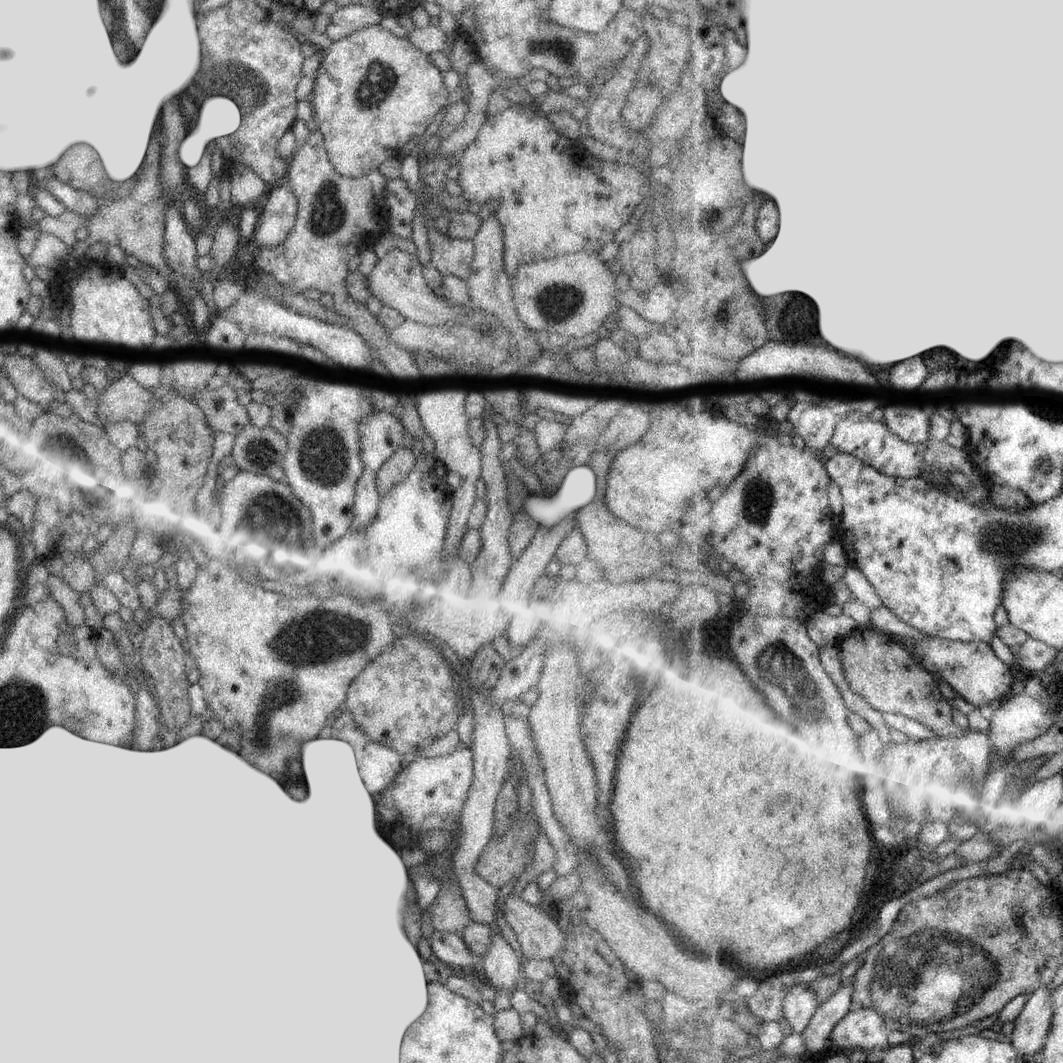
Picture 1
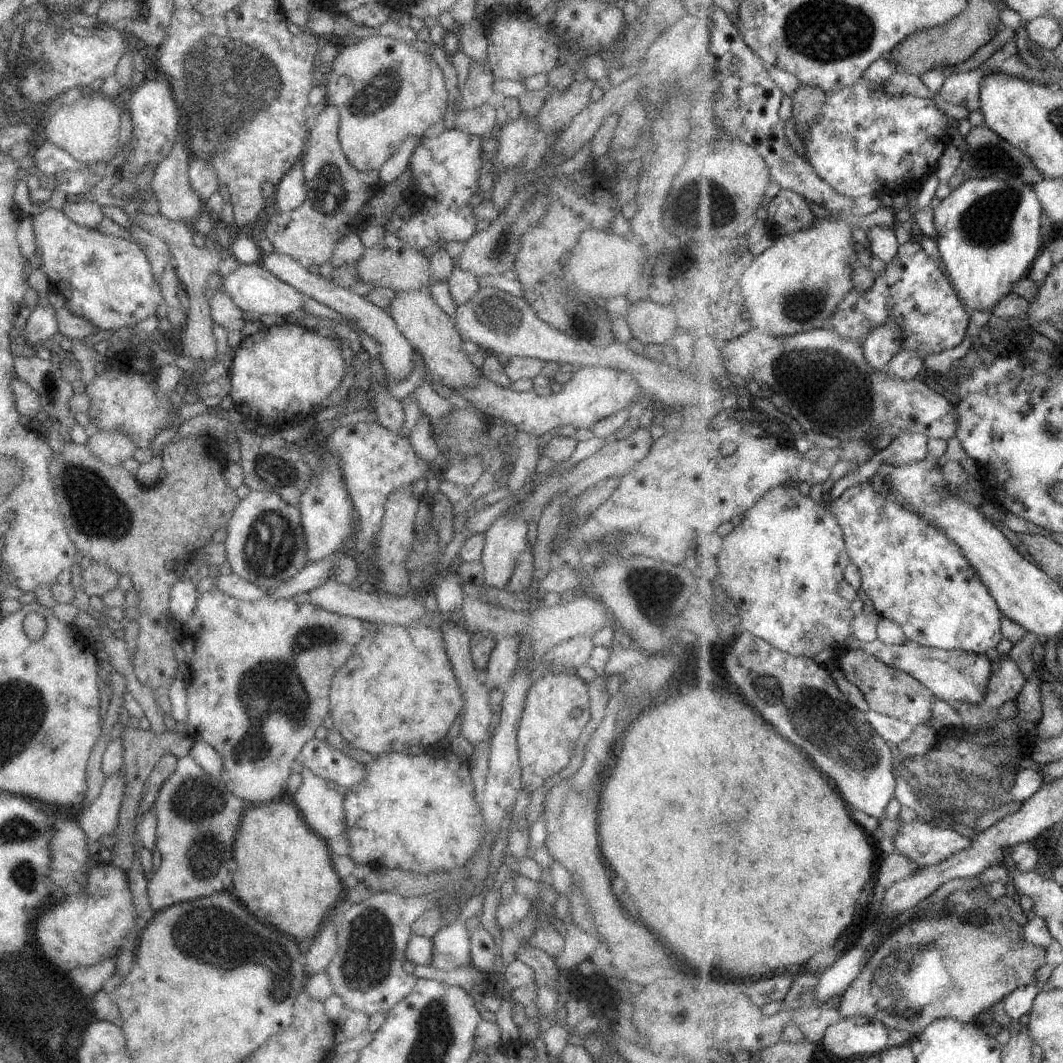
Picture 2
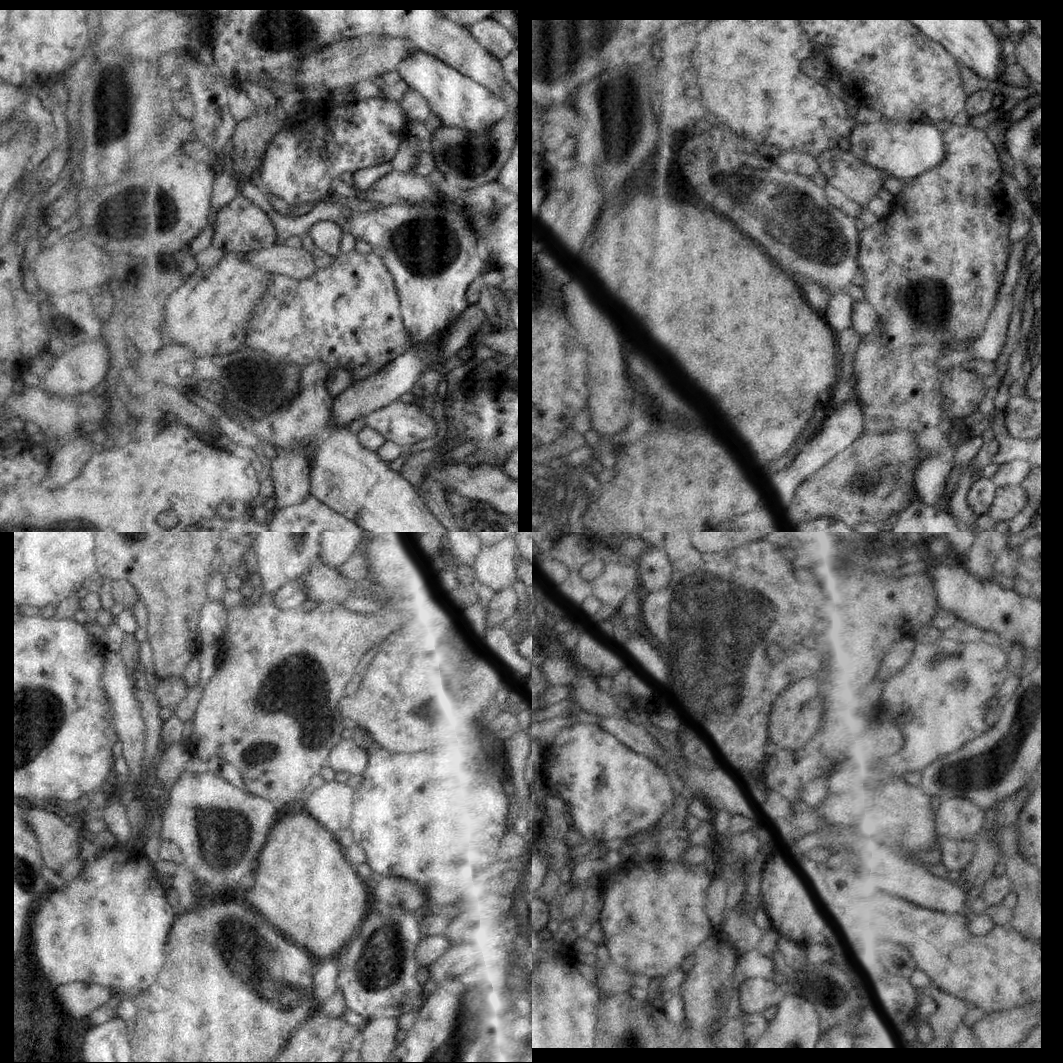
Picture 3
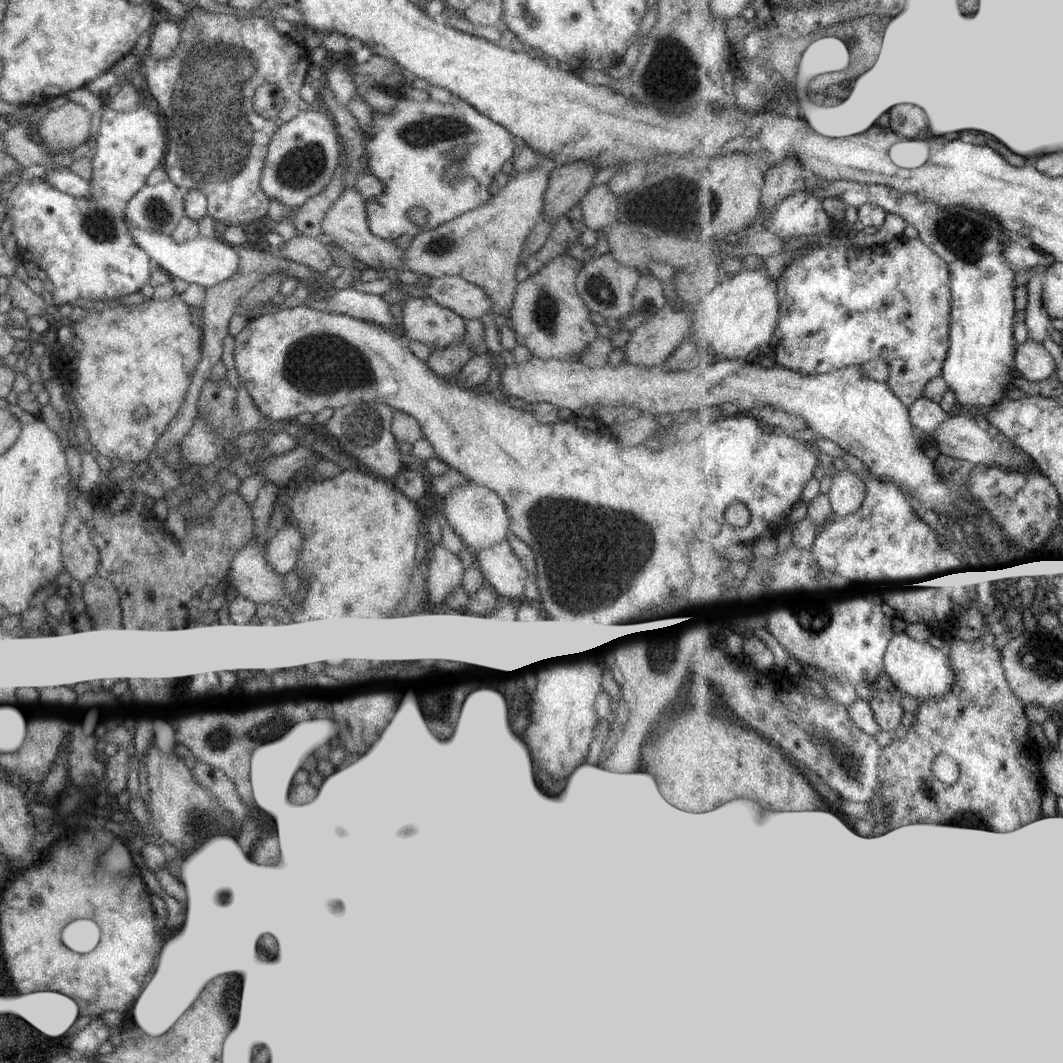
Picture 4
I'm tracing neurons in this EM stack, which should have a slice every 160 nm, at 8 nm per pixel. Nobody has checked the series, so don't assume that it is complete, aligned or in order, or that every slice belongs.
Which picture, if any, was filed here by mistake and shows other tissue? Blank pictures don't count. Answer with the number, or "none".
none

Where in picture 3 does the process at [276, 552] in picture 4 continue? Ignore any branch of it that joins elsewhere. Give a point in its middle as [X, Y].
[341, 533]

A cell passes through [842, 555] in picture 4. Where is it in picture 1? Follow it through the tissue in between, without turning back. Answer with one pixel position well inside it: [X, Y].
[942, 567]

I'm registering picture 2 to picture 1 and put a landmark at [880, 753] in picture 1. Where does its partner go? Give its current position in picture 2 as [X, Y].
[890, 764]

